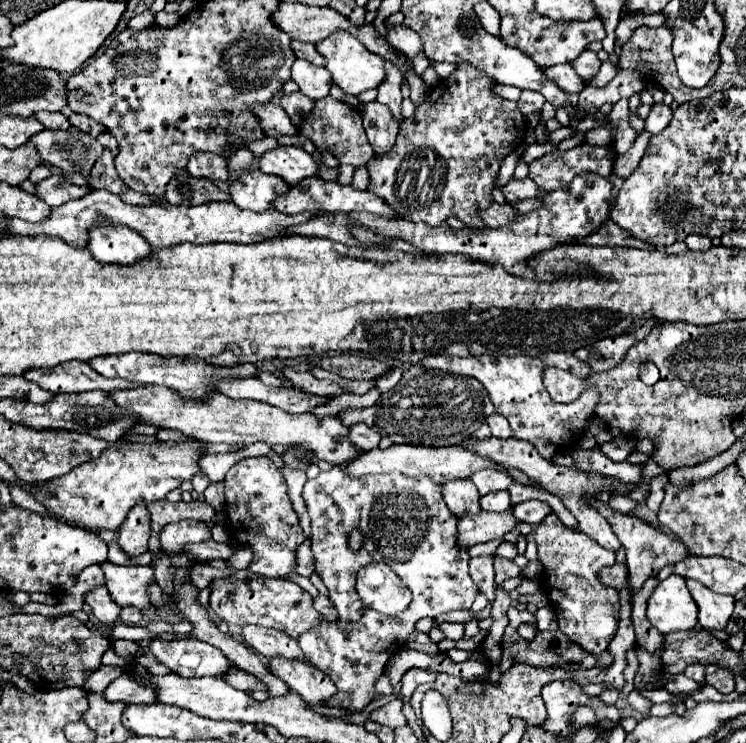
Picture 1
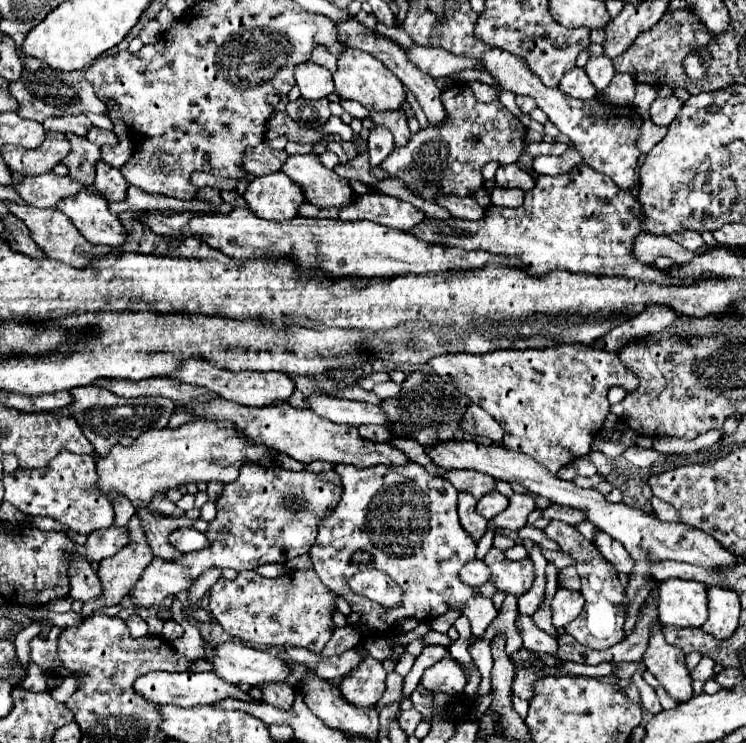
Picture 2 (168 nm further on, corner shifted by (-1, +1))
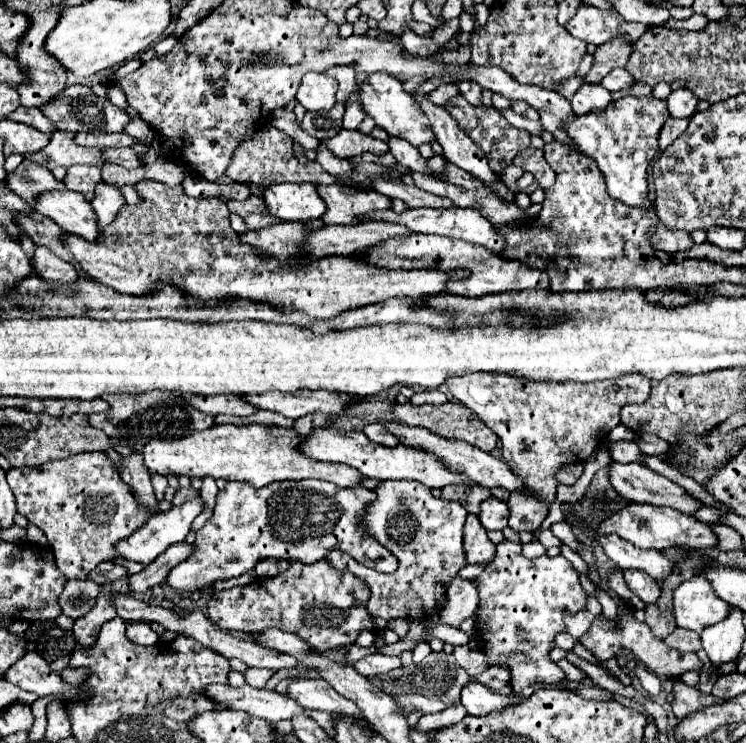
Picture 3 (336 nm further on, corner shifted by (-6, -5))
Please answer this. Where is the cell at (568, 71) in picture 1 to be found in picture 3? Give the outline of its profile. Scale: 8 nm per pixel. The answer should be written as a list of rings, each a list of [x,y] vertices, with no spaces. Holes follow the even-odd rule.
[[[582,84],[578,92],[572,96],[570,104],[576,114],[590,114],[590,112],[604,112],[606,106],[612,102],[610,92],[606,92],[600,84],[598,86],[586,86]]]

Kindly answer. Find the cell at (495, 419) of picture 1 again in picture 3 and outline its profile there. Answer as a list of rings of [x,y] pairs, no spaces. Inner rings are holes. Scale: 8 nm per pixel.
[[[446,402],[442,406],[432,406],[432,404],[422,404],[422,406],[414,406],[414,404],[398,404],[394,406],[394,414],[396,418],[400,418],[404,424],[408,426],[422,426],[422,428],[428,428],[430,432],[442,436],[442,438],[448,438],[448,440],[460,440],[460,442],[466,442],[466,444],[472,444],[484,452],[492,452],[496,448],[496,442],[498,442],[498,436],[466,406],[462,404],[452,404],[452,402]]]

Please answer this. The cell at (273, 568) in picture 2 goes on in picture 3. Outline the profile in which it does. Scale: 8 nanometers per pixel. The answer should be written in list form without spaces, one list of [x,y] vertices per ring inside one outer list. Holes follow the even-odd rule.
[[[264,558],[262,562],[258,560],[258,564],[256,564],[256,574],[258,574],[258,578],[272,578],[272,576],[276,576],[276,574],[280,574],[280,572],[284,572],[288,568],[288,560],[282,560],[282,558]]]

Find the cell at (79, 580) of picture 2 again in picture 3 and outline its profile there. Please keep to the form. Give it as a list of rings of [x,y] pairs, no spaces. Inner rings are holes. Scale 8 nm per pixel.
[[[106,452],[72,454],[70,458],[36,466],[34,470],[10,468],[6,476],[8,476],[10,490],[16,496],[18,514],[24,514],[32,524],[36,524],[46,534],[56,558],[56,568],[66,578],[88,578],[88,572],[94,570],[98,562],[116,558],[118,550],[114,544],[128,538],[134,530],[142,528],[152,516],[152,512],[146,510],[146,506],[142,506],[136,500],[128,484],[124,484],[118,466],[108,458]]]

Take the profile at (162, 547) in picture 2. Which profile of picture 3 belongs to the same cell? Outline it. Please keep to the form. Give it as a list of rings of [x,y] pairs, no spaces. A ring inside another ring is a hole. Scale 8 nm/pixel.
[[[132,452],[130,456],[122,456],[120,474],[122,474],[122,480],[134,490],[134,494],[138,494],[138,500],[142,500],[144,506],[148,506],[148,510],[156,514],[158,500],[152,490],[150,472],[142,462],[142,452]]]

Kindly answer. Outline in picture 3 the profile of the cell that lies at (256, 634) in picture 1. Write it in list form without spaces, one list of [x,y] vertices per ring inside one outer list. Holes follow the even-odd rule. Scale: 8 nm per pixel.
[[[370,654],[354,664],[354,668],[362,676],[374,676],[374,674],[384,674],[394,668],[400,668],[402,660],[398,656],[384,656],[384,654]]]

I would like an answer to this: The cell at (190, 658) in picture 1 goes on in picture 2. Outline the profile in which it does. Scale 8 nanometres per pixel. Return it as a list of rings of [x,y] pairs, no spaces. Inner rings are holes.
[[[223,642],[213,650],[213,672],[229,684],[261,684],[283,682],[289,674],[289,664],[265,650],[247,644]]]

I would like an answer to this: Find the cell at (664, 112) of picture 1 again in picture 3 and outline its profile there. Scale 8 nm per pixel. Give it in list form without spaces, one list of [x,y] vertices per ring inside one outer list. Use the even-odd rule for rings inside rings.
[[[678,88],[670,94],[670,98],[666,100],[668,102],[668,110],[670,110],[670,116],[674,118],[688,118],[696,112],[696,106],[698,106],[698,96],[688,90],[688,88]]]

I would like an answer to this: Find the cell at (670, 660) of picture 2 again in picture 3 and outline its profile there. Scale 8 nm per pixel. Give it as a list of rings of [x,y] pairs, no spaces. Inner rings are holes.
[[[676,680],[674,682],[674,704],[672,704],[672,712],[678,720],[706,708],[706,706],[714,706],[714,704],[720,704],[722,700],[712,696],[712,694],[704,694],[700,692],[698,688],[692,688],[692,686],[686,686],[682,680]]]

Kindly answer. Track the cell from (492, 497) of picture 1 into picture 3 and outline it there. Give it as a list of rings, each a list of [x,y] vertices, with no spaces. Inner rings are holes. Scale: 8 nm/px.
[[[490,496],[480,504],[480,522],[486,530],[502,530],[508,524],[508,506],[506,502]]]

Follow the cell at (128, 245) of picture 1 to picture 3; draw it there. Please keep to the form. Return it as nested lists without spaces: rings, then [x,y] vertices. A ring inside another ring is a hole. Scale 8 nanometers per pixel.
[[[72,190],[42,192],[34,202],[34,212],[56,222],[66,234],[82,236],[90,242],[94,242],[98,234],[102,234],[98,230],[90,202],[86,202],[82,194]]]

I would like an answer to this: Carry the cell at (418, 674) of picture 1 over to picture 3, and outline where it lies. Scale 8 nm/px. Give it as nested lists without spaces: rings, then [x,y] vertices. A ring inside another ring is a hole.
[[[468,684],[462,690],[462,706],[472,716],[486,716],[494,710],[504,710],[516,704],[520,704],[520,698],[516,694],[500,694],[482,684]]]

